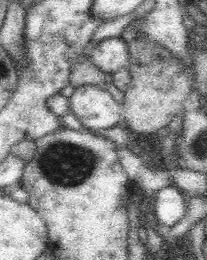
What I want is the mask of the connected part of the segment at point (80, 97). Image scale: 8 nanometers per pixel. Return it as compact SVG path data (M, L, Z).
M96 85L76 88L69 98L69 108L80 123L90 130L122 126L125 121L121 104L108 91Z

